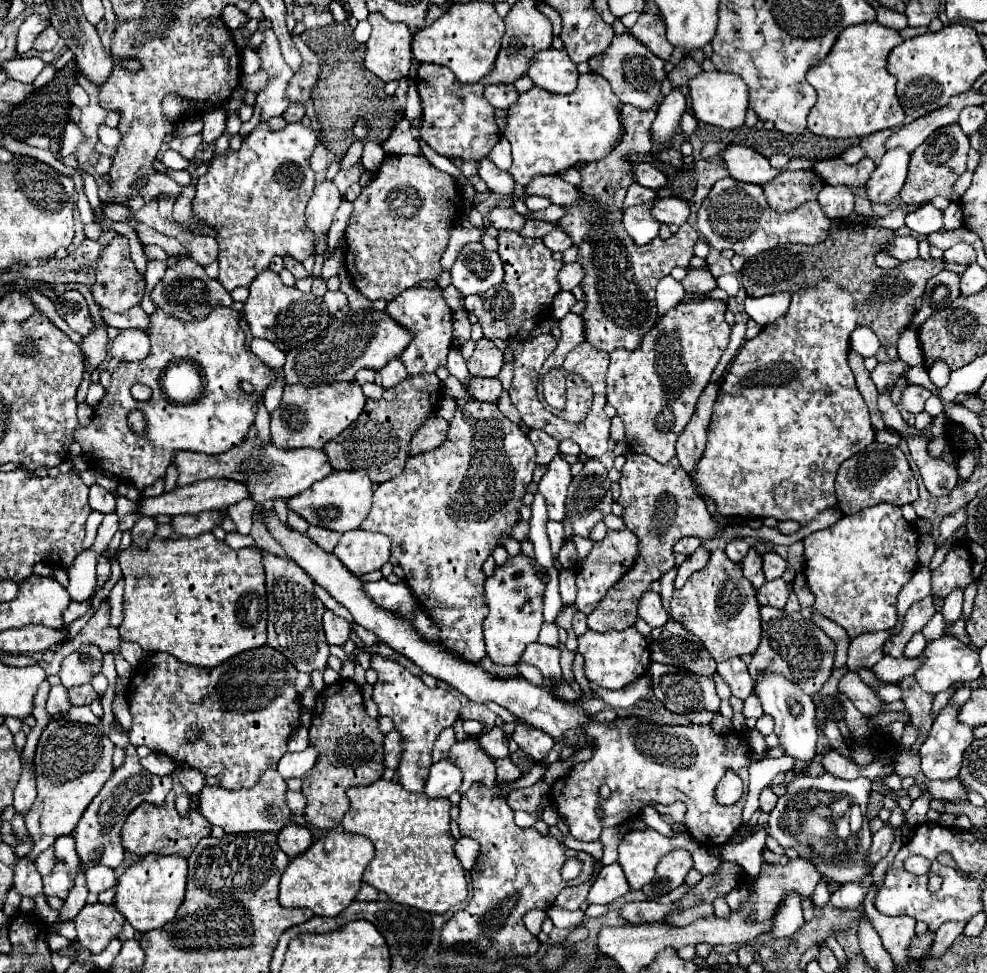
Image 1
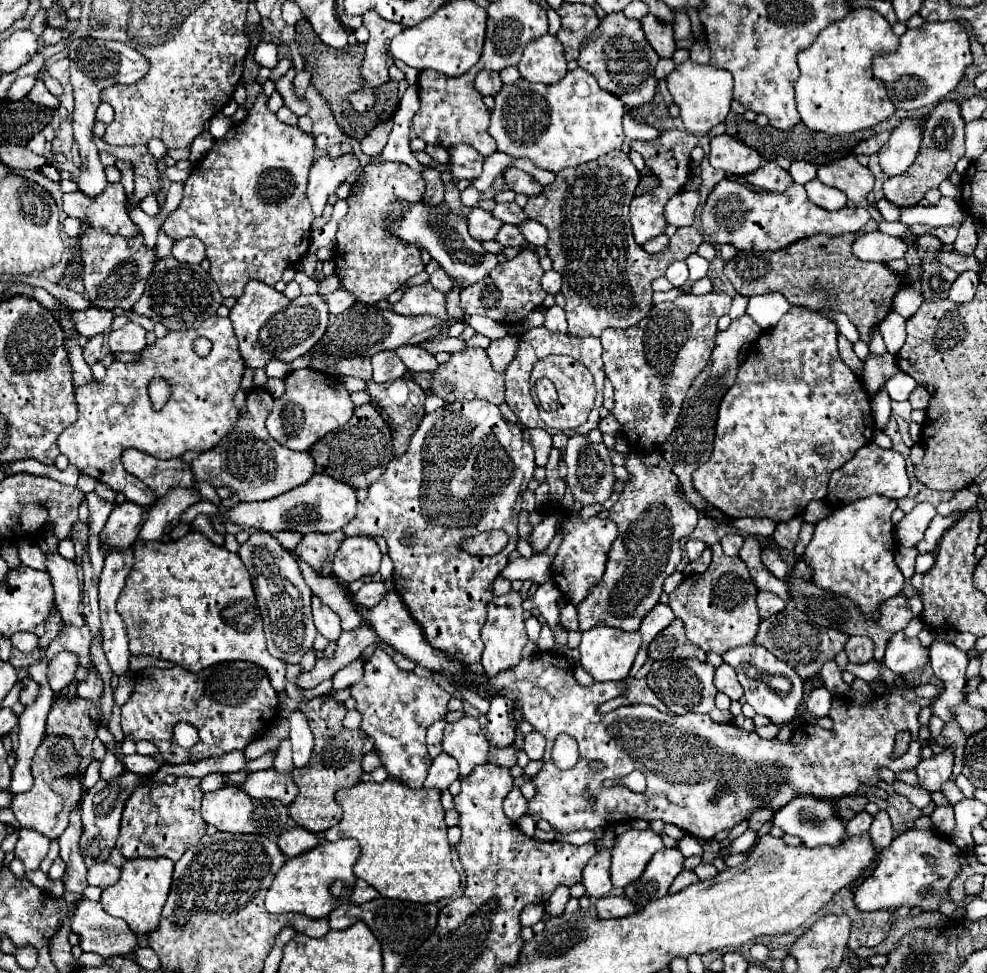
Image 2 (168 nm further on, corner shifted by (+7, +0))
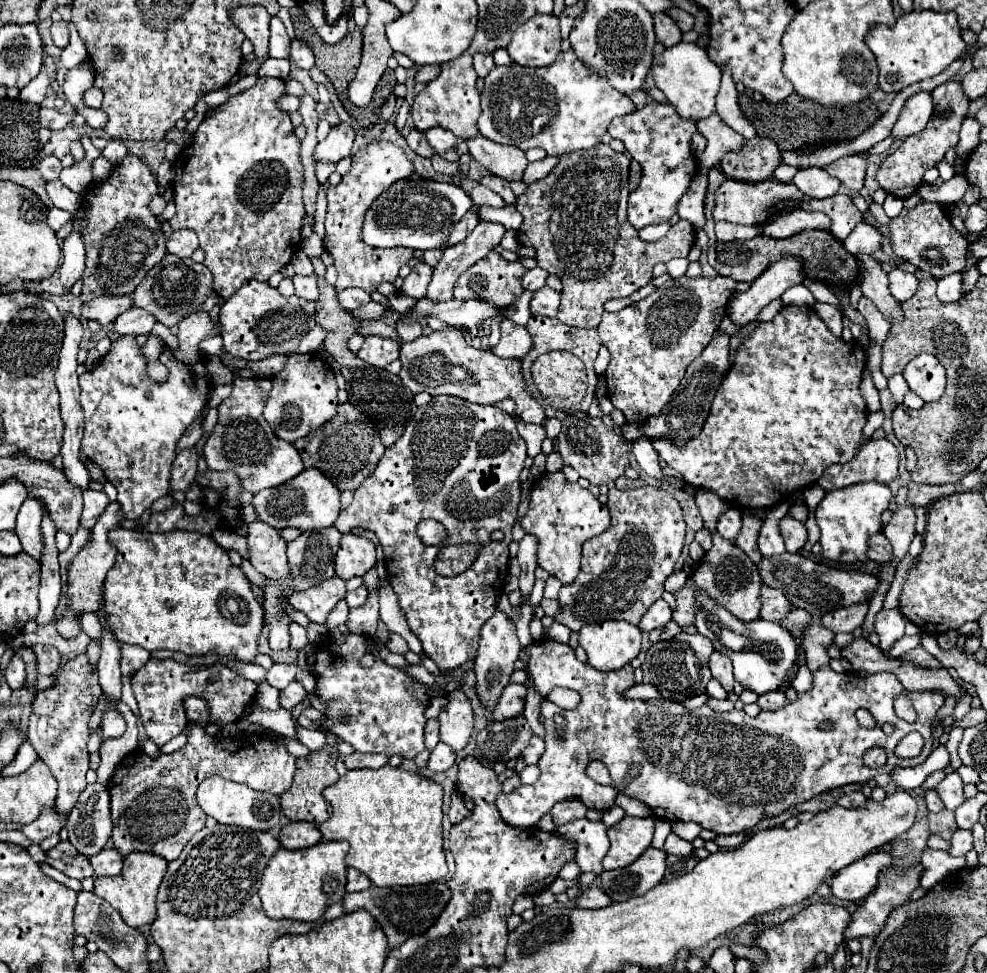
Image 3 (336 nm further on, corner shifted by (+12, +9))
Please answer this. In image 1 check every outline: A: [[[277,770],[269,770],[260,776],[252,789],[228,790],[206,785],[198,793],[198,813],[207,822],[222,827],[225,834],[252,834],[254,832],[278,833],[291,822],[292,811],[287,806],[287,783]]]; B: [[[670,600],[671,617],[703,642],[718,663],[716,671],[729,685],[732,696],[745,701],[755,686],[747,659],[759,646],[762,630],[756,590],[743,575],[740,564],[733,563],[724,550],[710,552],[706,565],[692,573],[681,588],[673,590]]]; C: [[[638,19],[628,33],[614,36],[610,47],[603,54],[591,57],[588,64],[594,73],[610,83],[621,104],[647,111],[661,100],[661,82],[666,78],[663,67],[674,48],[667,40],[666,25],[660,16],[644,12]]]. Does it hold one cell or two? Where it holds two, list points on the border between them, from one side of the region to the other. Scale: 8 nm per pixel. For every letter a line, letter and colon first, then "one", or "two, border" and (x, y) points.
A: one
B: two, border (746, 659), (735, 656), (718, 664)
C: two, border (628, 31), (646, 46), (665, 62)

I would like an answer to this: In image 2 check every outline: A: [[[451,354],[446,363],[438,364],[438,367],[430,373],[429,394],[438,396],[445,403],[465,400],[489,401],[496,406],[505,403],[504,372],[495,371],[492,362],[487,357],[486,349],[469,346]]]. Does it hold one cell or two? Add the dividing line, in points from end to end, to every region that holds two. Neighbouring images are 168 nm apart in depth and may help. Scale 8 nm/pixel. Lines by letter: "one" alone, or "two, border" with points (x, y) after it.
A: one

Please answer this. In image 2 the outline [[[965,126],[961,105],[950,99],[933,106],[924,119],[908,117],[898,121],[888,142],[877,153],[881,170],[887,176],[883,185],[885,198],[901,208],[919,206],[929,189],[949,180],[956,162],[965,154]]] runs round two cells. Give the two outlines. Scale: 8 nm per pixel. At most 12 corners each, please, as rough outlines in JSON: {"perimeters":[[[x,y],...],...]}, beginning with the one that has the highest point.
{"perimeters":[[[946,99],[924,118],[918,155],[887,177],[885,198],[919,206],[965,154],[961,105]],[[922,117],[891,129],[878,154],[887,177],[901,175],[918,155]]]}

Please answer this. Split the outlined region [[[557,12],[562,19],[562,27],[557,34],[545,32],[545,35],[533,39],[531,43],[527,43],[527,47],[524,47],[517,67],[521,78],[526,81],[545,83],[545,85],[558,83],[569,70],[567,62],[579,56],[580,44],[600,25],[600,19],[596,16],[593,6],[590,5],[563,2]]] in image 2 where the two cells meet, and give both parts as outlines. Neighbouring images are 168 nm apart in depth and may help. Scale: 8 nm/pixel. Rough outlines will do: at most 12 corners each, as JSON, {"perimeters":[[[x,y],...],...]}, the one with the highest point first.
{"perimeters":[[[563,2],[557,39],[566,62],[598,29],[593,6]],[[557,34],[527,43],[522,79],[558,83],[569,70]]]}

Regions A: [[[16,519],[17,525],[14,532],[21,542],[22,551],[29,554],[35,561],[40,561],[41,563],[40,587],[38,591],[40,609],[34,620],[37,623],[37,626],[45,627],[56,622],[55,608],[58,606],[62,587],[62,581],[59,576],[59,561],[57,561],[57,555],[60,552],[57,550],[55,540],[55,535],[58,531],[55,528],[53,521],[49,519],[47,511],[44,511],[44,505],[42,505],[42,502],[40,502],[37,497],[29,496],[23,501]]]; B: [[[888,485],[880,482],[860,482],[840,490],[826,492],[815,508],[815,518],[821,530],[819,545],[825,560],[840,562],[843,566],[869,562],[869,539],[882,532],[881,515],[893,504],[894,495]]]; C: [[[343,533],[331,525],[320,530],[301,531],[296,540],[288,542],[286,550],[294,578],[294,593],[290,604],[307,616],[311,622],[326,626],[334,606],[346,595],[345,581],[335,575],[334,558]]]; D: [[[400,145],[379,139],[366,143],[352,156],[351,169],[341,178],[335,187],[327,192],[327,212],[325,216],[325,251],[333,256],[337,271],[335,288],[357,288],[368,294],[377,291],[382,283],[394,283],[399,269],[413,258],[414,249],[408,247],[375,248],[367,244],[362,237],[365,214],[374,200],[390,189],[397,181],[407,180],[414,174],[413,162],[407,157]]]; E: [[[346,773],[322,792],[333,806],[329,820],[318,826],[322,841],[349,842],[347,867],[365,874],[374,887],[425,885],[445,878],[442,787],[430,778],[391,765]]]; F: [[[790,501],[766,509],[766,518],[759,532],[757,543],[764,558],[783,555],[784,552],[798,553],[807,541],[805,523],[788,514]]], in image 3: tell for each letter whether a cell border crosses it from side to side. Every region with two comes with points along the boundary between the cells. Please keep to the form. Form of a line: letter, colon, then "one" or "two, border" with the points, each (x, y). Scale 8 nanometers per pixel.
A: two, border (44, 511), (40, 522), (40, 532), (45, 545), (41, 561)
B: one
C: two, border (334, 575), (306, 589), (294, 590)
D: one
E: one
F: two, border (787, 512), (777, 524), (786, 551)

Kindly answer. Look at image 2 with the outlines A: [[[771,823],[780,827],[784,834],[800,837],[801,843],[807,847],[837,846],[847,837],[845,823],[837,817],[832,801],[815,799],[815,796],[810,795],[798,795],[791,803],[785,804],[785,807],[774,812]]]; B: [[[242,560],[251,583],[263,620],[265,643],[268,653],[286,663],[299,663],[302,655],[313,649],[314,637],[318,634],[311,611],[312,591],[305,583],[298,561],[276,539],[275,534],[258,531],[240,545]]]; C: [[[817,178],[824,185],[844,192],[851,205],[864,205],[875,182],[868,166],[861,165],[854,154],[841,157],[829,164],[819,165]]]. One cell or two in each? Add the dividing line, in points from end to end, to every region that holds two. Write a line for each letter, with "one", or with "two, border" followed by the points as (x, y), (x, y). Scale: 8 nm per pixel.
A: one
B: one
C: one

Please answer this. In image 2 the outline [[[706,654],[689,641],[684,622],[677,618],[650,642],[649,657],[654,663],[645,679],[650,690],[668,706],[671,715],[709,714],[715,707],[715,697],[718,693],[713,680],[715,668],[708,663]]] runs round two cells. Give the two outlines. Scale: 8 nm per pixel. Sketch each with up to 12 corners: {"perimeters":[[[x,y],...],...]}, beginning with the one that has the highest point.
{"perimeters":[[[677,618],[649,645],[653,660],[696,658],[706,654],[689,641]],[[654,660],[645,679],[671,715],[709,714],[715,668]]]}

